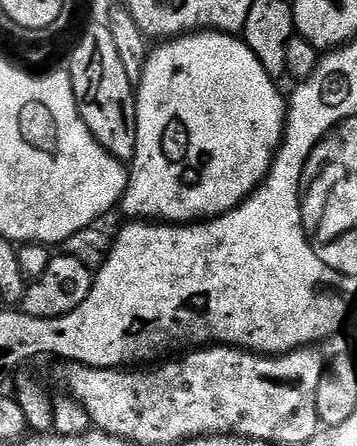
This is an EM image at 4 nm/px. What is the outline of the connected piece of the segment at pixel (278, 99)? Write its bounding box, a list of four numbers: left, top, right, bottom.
[121,31,288,223]

